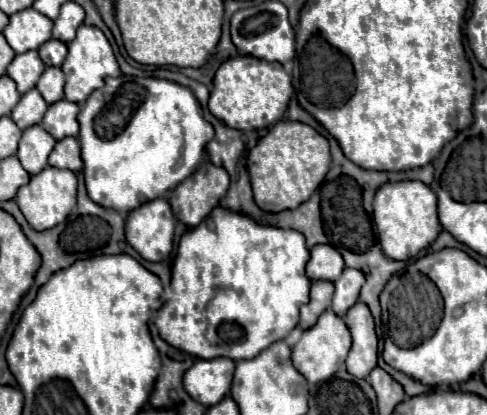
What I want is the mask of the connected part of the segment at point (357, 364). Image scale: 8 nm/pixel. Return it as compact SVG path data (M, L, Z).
M356 302L344 314L344 322L352 334L352 348L346 358L348 372L356 378L366 378L376 366L378 354L378 338L370 308L364 302Z

